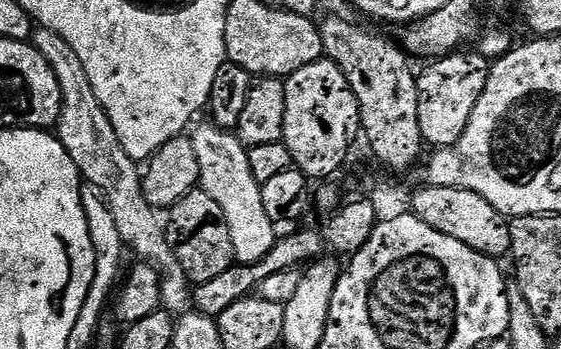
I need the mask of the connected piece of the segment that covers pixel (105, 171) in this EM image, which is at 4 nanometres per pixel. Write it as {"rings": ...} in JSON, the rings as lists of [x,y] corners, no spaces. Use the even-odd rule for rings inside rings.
{"rings":[[[35,28],[32,44],[52,67],[56,81],[60,83],[62,95],[62,111],[58,116],[56,136],[61,141],[64,151],[72,155],[72,163],[76,163],[79,174],[87,186],[95,189],[102,204],[108,207],[112,215],[112,223],[116,223],[116,231],[139,253],[143,262],[149,263],[159,270],[162,278],[162,305],[174,311],[177,305],[189,306],[192,301],[190,280],[182,274],[180,263],[168,243],[166,227],[159,210],[153,209],[144,195],[142,186],[143,174],[139,162],[133,161],[120,147],[120,139],[116,139],[116,127],[108,119],[104,107],[100,107],[100,99],[96,99],[96,91],[92,91],[92,83],[84,71],[84,63],[80,63],[80,55],[68,47],[68,39],[60,39],[56,31]]]}

